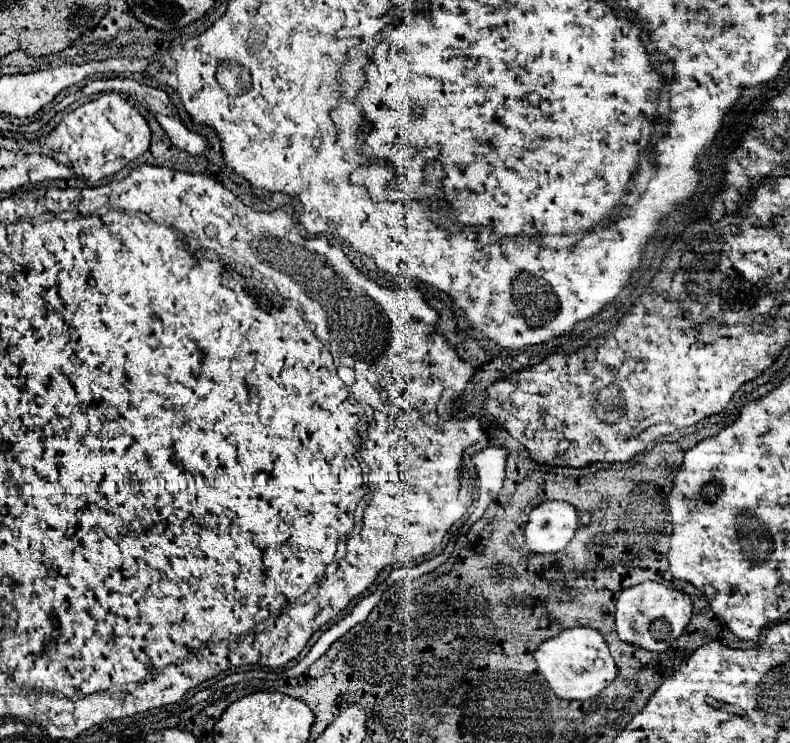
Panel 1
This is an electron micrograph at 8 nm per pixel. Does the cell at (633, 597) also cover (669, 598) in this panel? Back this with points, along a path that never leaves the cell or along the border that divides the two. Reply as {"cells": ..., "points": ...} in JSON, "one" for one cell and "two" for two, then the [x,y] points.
{"cells":"one","points":[[636,594]]}

